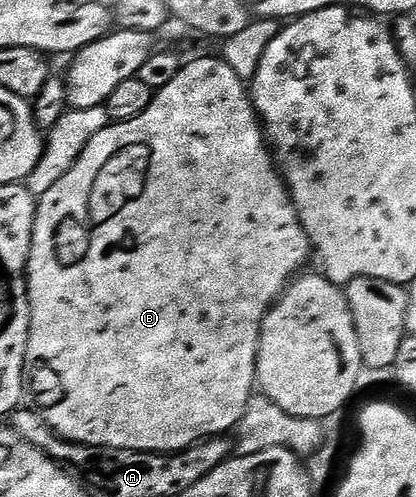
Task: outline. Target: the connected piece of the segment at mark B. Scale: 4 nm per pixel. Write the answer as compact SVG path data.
M196 58L193 62L185 61L180 70L166 88L155 91L152 96L150 108L142 112L142 116L134 116L134 120L125 122L113 122L105 130L98 132L90 144L86 144L84 151L78 156L74 168L50 188L50 192L43 194L36 204L36 219L34 220L34 232L30 244L30 256L28 257L28 303L30 304L30 336L26 344L26 360L24 361L24 376L26 379L26 394L36 413L50 424L54 434L64 439L65 442L77 442L83 446L104 446L107 450L137 450L147 454L177 454L179 450L185 450L195 444L204 442L208 438L227 435L235 431L240 425L243 414L246 412L248 401L257 389L256 384L256 357L258 356L258 340L262 320L268 315L268 310L280 298L280 293L288 287L288 283L297 277L305 269L308 257L313 257L312 241L306 236L306 232L300 223L298 212L294 208L292 198L288 195L288 188L274 161L274 155L266 141L264 127L252 106L249 87L245 79L239 78L234 73L230 64L226 64L223 58Z

